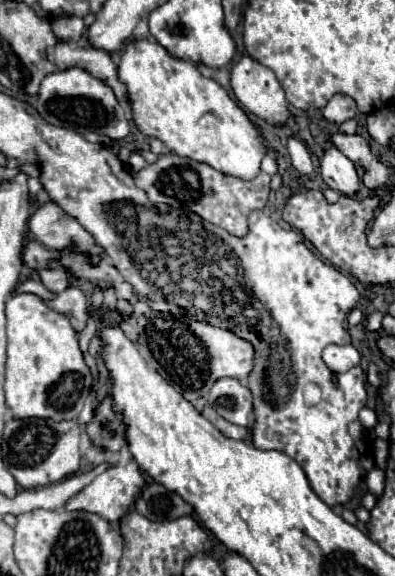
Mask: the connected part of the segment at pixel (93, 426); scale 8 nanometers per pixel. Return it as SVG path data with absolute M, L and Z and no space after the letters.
M107 395L93 411L93 419L85 427L93 447L105 451L121 451L127 447L127 425L123 413L113 409L113 397Z

